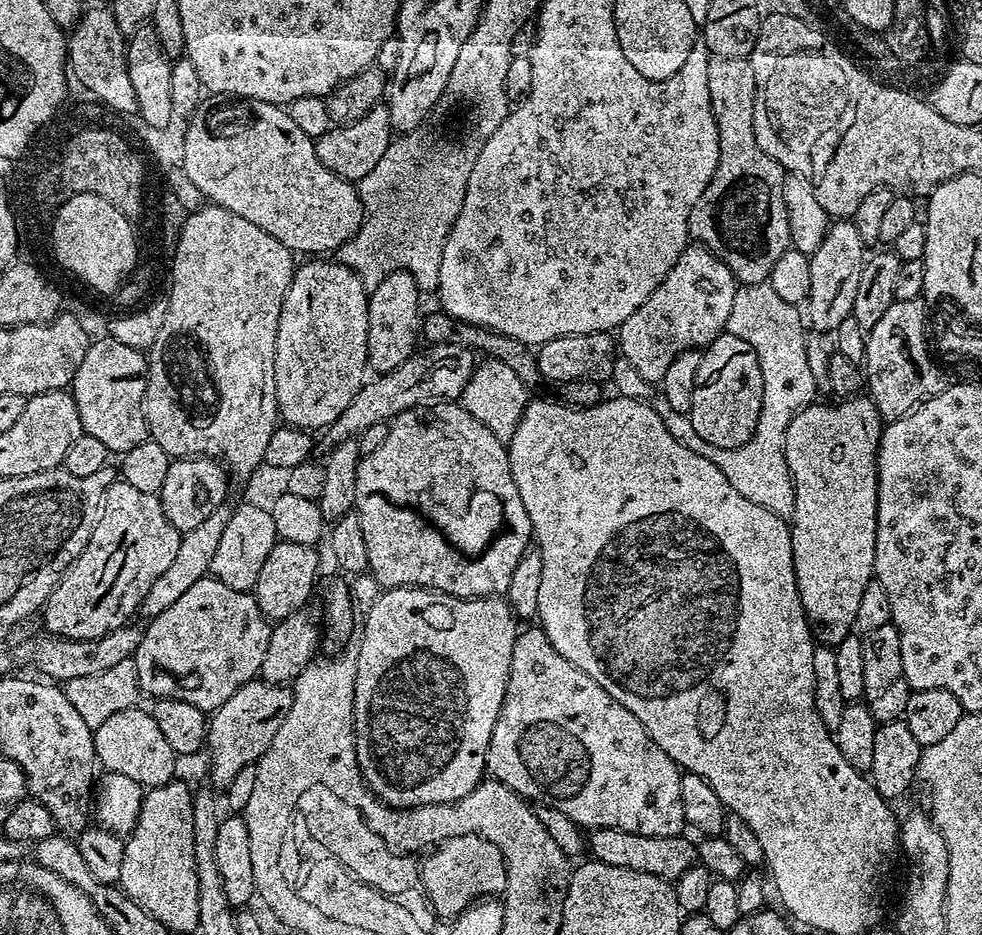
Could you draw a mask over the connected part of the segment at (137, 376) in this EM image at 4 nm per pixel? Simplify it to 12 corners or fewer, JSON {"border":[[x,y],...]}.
{"border":[[93,339],[70,391],[83,435],[123,454],[149,439],[148,358]]}

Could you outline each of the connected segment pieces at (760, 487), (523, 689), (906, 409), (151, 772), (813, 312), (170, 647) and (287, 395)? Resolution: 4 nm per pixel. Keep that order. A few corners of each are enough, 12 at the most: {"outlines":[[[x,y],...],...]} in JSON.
{"outlines":[[[737,287],[727,331],[764,383],[758,426],[708,445],[742,498],[792,517],[786,430],[818,396],[801,309]],[[539,626],[486,768],[584,830],[678,836],[681,769]],[[923,299],[895,300],[866,332],[866,392],[881,421],[946,387]],[[130,707],[93,731],[97,761],[145,789],[178,757],[151,713]],[[831,223],[810,258],[806,318],[834,334],[852,315],[866,245]],[[211,575],[147,624],[139,691],[206,714],[259,677],[272,624]],[[312,258],[292,273],[276,411],[323,430],[365,383],[369,289]]]}

